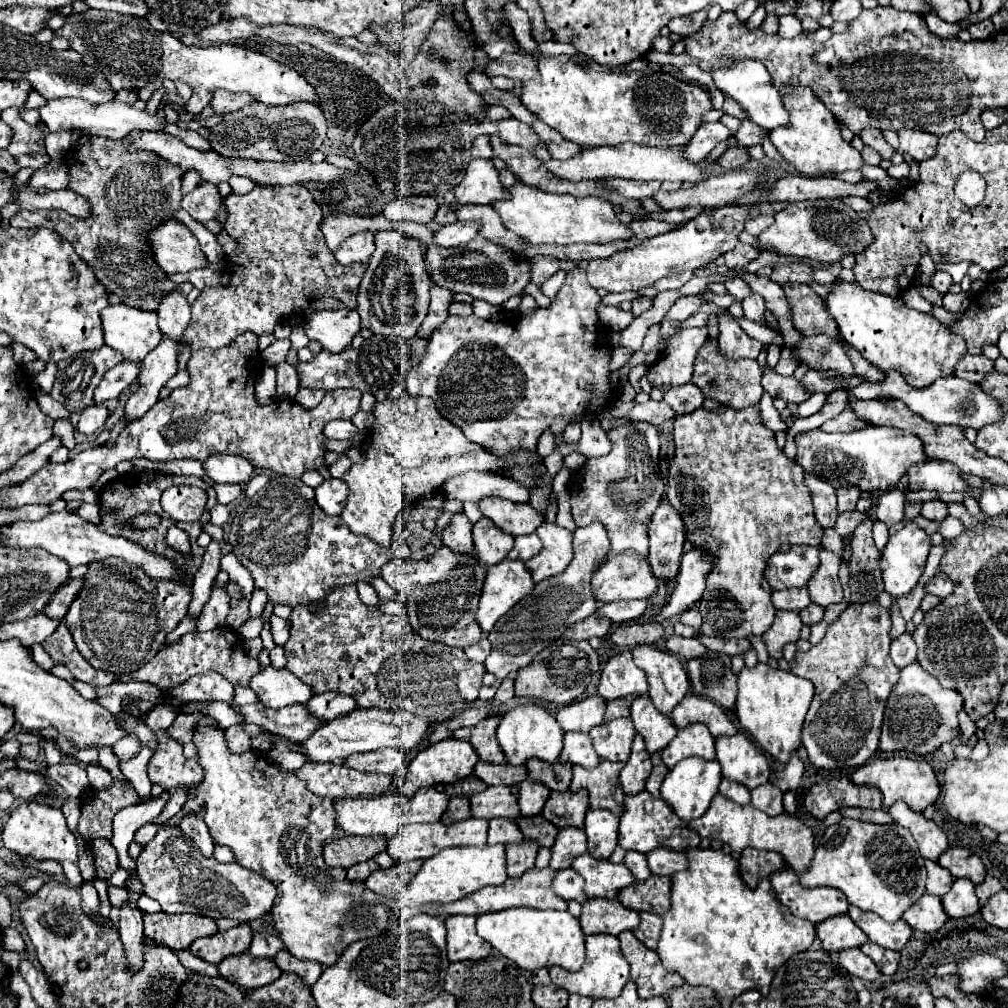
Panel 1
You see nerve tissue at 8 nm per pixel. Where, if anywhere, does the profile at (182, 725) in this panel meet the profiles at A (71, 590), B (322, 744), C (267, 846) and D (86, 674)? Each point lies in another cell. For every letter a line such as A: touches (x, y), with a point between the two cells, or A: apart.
A: apart
B: apart
C: touches (194, 734)
D: apart

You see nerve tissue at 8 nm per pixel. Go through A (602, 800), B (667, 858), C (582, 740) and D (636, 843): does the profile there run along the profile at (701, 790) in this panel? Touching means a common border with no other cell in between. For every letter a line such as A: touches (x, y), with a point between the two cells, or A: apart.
A: apart
B: apart
C: apart
D: touches (672, 810)

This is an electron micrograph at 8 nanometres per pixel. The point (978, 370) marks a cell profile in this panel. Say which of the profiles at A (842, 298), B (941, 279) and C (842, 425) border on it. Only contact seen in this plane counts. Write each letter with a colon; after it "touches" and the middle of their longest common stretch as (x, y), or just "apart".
A: touches (958, 362)
B: apart
C: apart

